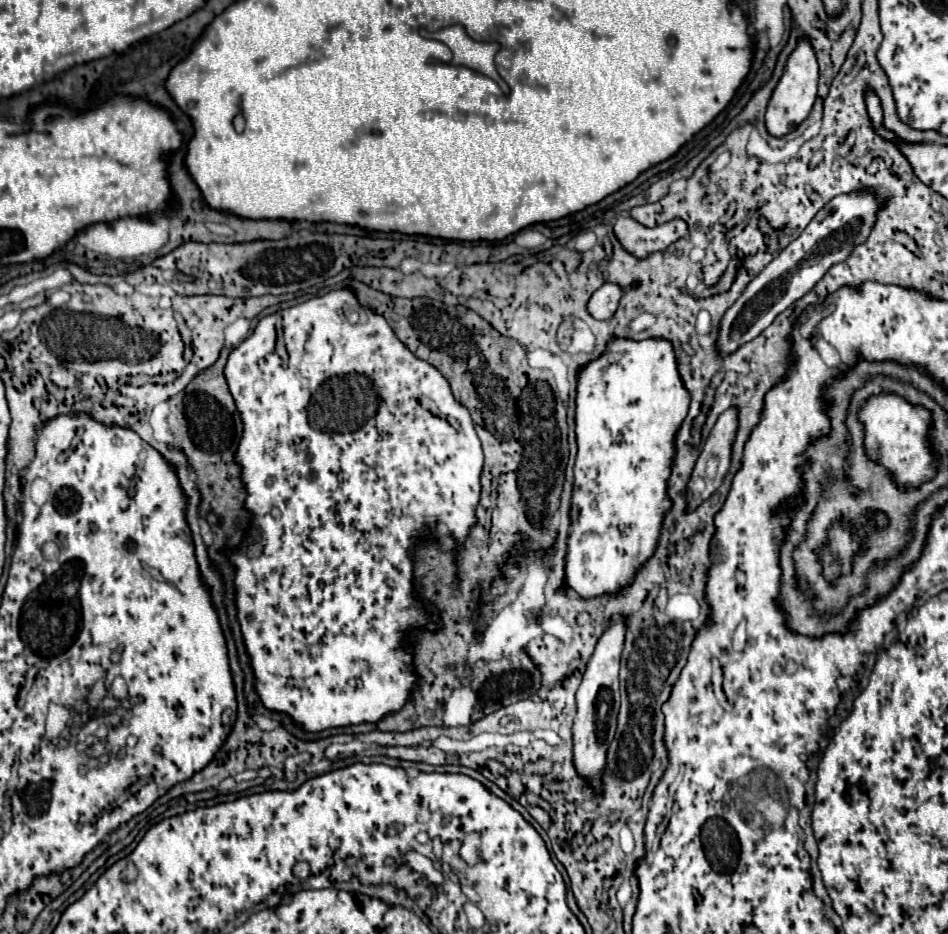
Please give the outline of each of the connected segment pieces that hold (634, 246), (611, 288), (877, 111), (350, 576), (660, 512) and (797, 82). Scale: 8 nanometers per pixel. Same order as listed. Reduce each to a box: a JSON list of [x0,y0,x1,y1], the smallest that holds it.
[[614,216,686,258],[588,282,624,318],[866,92,894,138],[224,290,484,732],[564,338,690,598],[766,38,818,138]]

